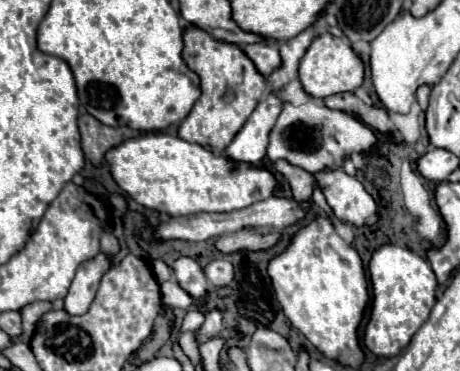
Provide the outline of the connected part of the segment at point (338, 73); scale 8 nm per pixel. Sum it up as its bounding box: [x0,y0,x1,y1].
[299,32,365,98]

